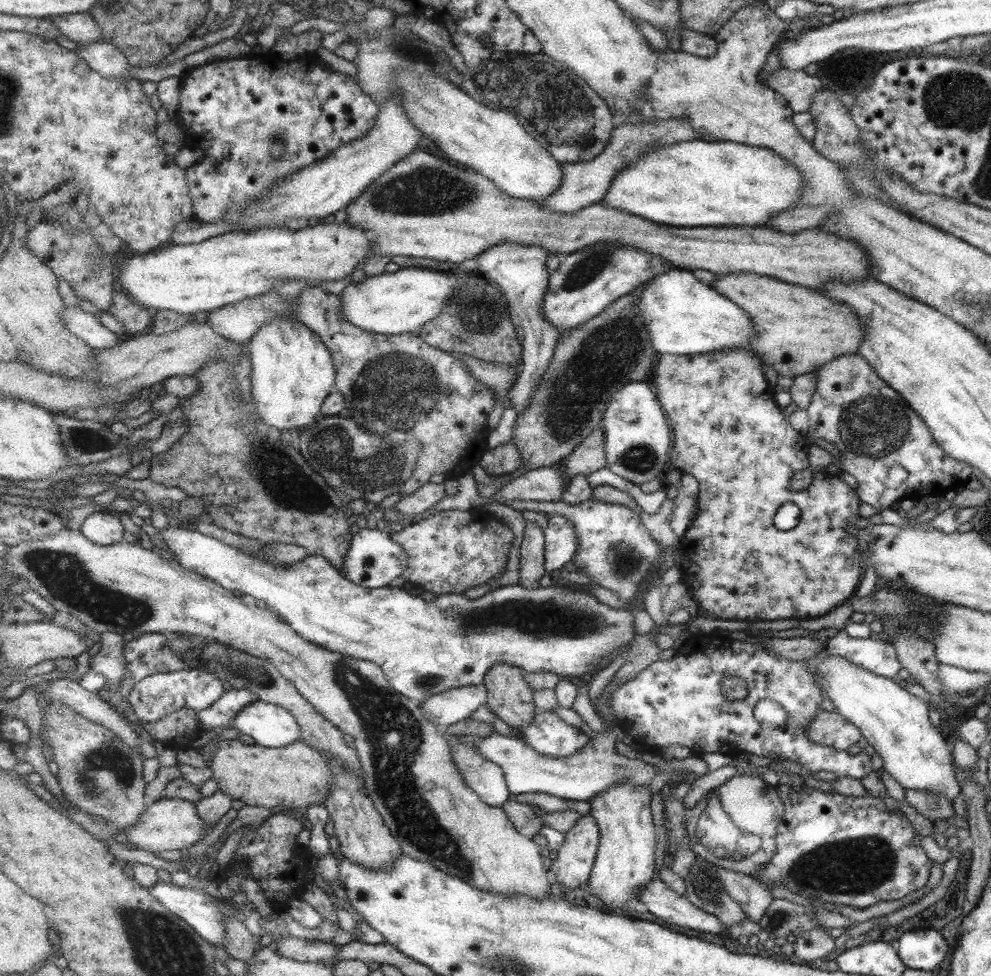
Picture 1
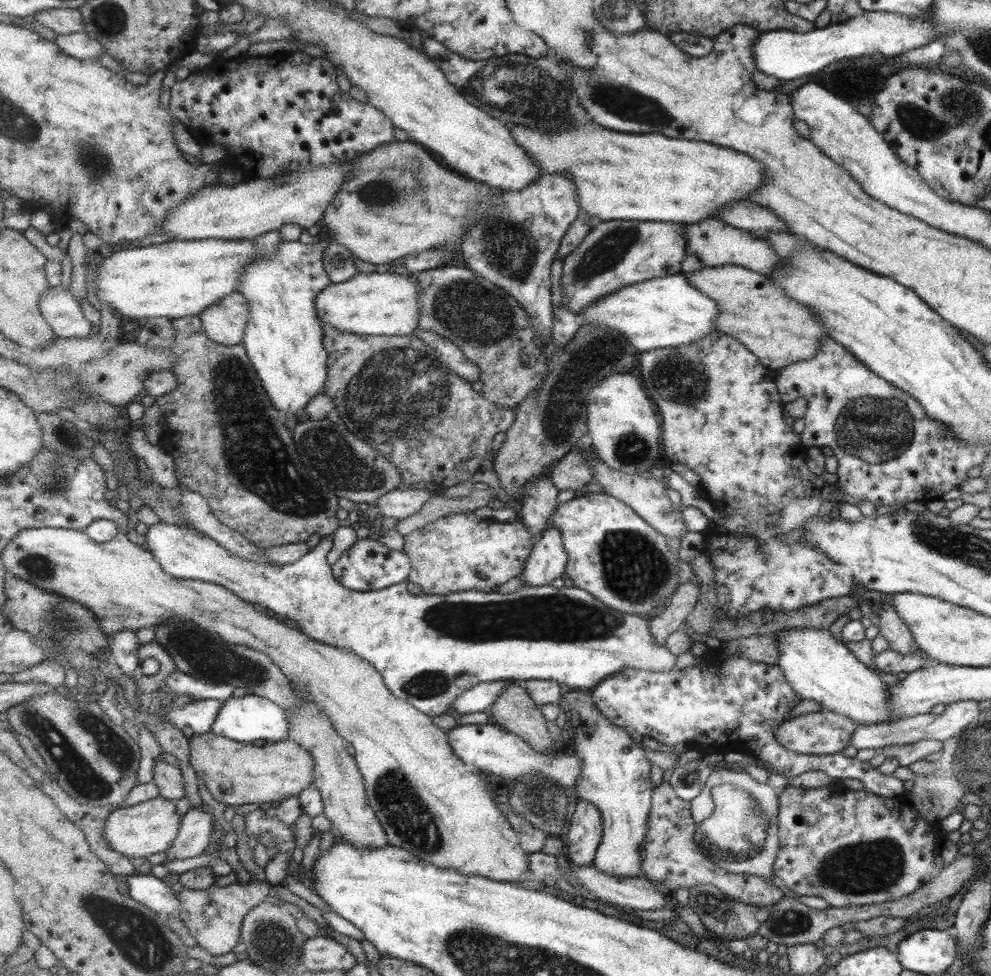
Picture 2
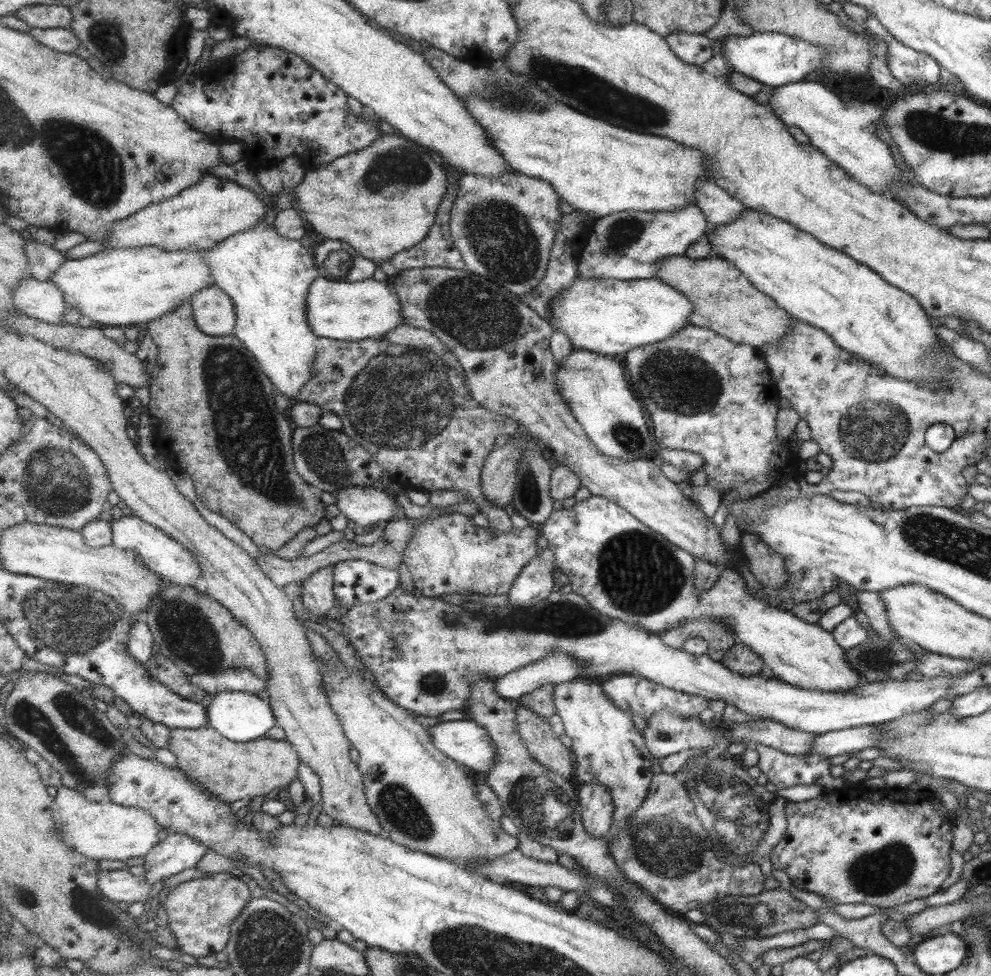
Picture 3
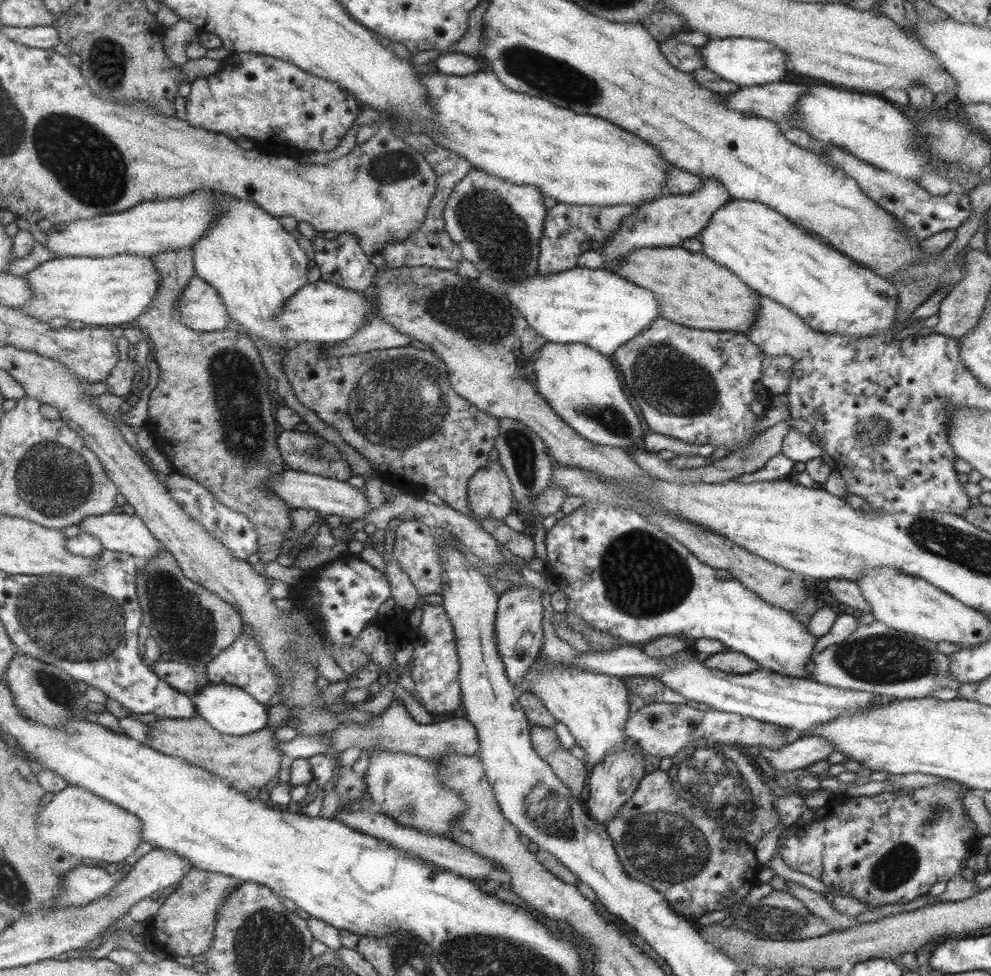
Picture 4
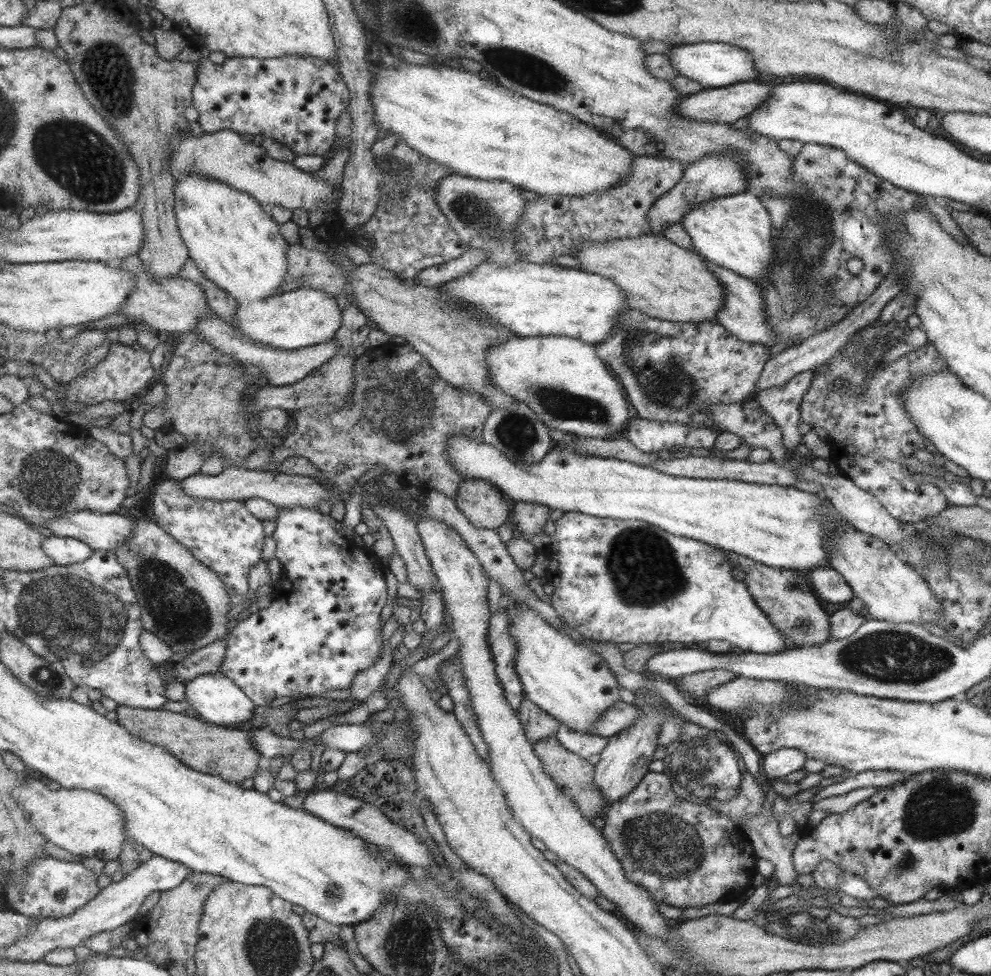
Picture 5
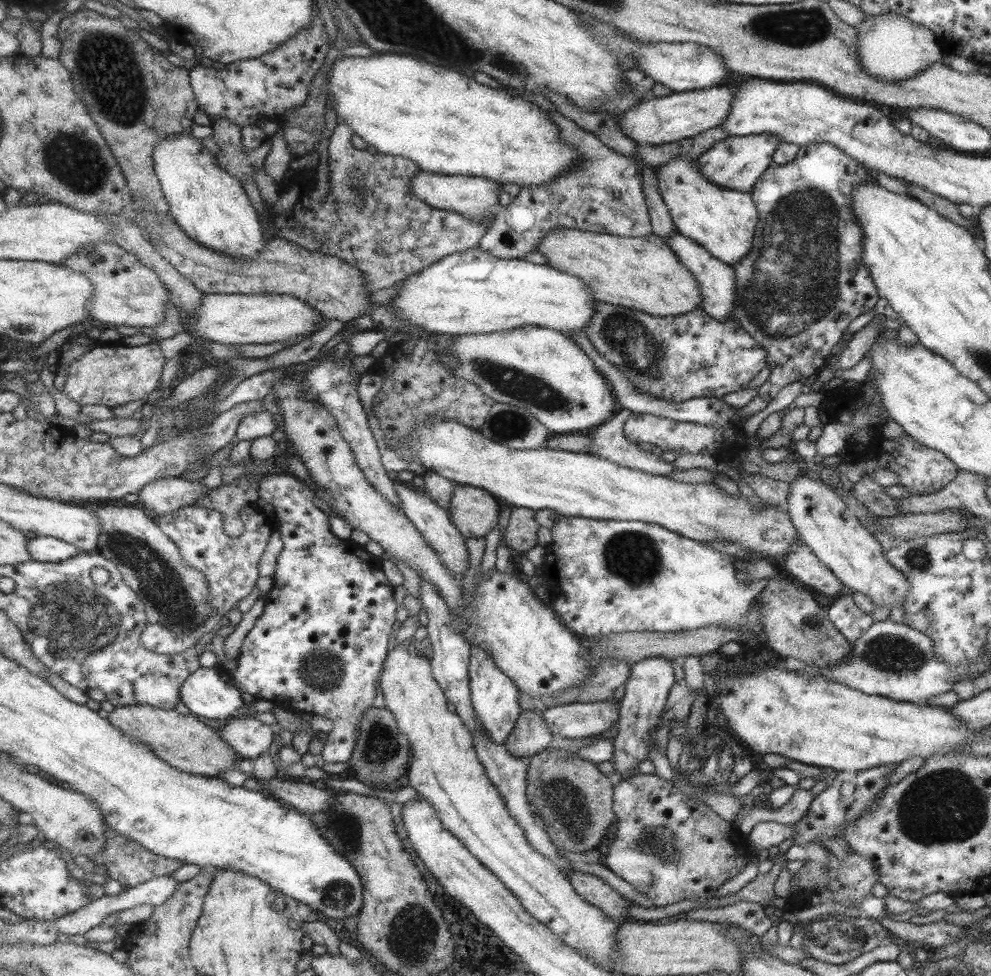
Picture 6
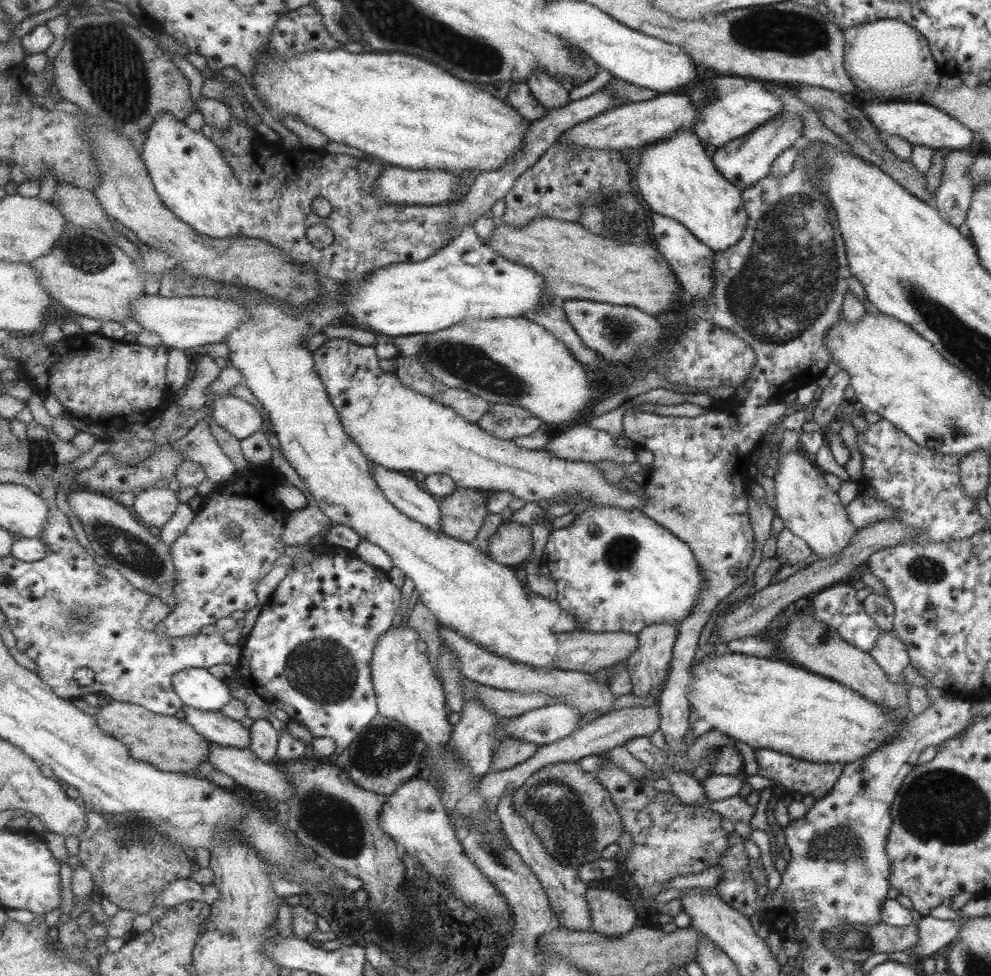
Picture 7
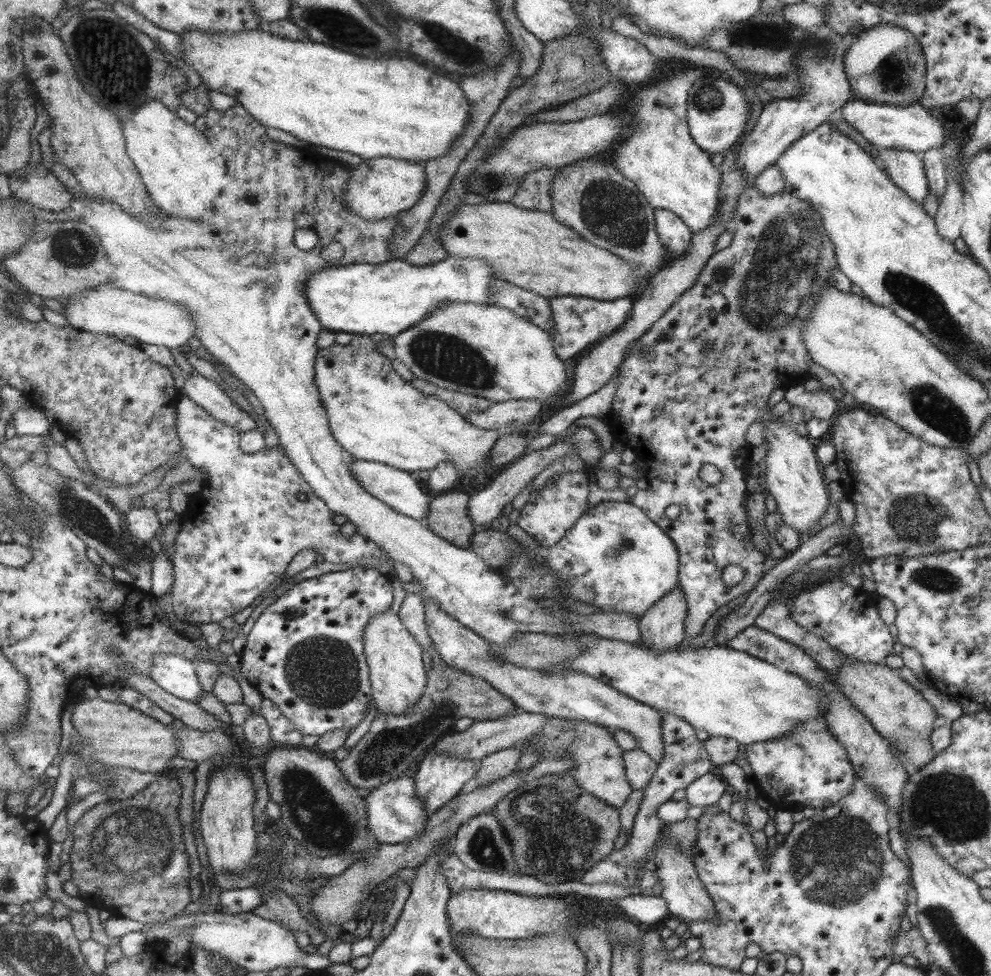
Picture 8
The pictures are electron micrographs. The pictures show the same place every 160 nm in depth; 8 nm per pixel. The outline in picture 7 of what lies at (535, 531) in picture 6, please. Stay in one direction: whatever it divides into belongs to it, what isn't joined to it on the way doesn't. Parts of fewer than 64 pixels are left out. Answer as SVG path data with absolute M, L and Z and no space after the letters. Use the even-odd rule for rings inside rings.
M502 522L488 539L487 554L499 564L522 566L532 556L533 534L531 528L521 523Z

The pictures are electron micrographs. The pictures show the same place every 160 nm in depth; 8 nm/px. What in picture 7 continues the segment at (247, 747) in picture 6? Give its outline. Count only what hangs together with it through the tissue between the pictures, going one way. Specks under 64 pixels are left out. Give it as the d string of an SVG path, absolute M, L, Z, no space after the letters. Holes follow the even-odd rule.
M189 705L183 706L185 720L201 733L205 740L223 746L247 748L251 746L250 727L244 728L240 721L233 720L221 711L204 711Z

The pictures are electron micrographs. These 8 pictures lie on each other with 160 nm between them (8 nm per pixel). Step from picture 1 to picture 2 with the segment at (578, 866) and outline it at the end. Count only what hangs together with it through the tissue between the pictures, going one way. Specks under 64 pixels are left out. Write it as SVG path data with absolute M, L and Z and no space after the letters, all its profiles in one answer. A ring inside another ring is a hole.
M578 799L576 815L562 839L571 866L591 866L603 836L600 810L588 801Z

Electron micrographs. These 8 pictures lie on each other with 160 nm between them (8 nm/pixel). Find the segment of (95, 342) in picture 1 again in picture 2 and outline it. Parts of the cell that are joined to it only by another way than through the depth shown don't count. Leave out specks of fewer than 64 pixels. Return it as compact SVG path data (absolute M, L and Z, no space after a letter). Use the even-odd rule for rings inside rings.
M61 285L49 287L48 293L40 300L40 309L58 338L80 340L89 338L98 331L98 328L85 318L81 305L71 291Z

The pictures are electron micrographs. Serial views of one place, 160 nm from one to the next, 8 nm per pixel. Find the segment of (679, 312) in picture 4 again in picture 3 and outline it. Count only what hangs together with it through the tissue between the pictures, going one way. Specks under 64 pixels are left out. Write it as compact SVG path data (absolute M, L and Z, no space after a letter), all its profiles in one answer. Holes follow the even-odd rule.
M684 255L668 256L656 268L655 277L671 285L691 301L689 325L711 329L736 344L751 345L757 350L779 346L793 330L793 318L772 297L757 289L735 265L715 255L699 260Z

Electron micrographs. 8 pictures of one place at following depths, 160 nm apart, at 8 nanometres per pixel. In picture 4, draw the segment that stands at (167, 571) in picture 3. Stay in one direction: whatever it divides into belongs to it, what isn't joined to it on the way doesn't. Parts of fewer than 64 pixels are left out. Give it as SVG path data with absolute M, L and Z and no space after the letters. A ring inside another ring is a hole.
M107 513L83 519L78 526L80 532L98 538L103 548L113 552L126 552L136 556L140 562L155 559L165 548L145 521L137 514Z

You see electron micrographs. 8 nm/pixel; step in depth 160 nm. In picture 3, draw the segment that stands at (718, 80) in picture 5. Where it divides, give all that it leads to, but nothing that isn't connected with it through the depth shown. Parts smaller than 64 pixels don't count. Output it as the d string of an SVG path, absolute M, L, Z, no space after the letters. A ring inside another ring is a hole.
M755 32L749 36L729 35L724 38L723 53L733 71L773 89L789 82L797 82L807 72L818 72L820 62L824 59L824 50L820 44L797 40L796 37L779 32Z

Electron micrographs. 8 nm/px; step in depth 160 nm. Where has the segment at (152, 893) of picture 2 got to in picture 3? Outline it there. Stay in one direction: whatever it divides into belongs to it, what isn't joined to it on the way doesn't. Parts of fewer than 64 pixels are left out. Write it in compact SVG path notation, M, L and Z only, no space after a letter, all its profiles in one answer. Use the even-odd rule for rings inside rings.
M127 869L101 871L100 893L113 902L145 902L152 885L142 876L133 876Z

